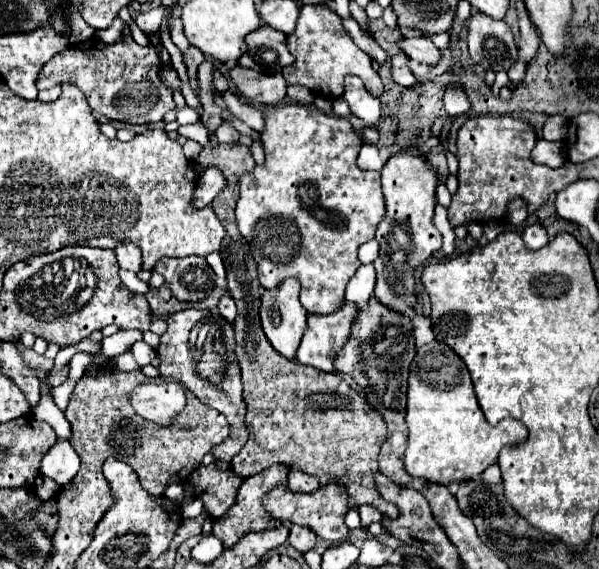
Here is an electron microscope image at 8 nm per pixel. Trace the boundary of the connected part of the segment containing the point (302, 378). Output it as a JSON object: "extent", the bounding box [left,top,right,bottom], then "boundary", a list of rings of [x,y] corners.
{"extent":[197,144,397,518],"boundary":[[[219,144],[217,148],[203,148],[201,154],[197,156],[197,162],[201,166],[217,166],[227,178],[225,190],[211,202],[211,206],[227,232],[221,246],[221,258],[227,270],[229,294],[237,304],[237,318],[233,322],[237,340],[235,354],[241,366],[243,400],[247,406],[249,432],[251,432],[251,420],[263,410],[293,406],[293,412],[297,412],[297,430],[293,428],[283,448],[265,450],[253,440],[253,436],[249,436],[243,450],[231,460],[231,470],[241,478],[247,478],[271,466],[285,464],[287,468],[311,472],[321,480],[321,484],[335,478],[341,480],[347,486],[347,490],[355,496],[357,506],[371,504],[379,512],[395,518],[397,508],[393,504],[387,504],[375,488],[375,474],[379,470],[377,458],[381,444],[387,440],[387,426],[381,414],[377,414],[377,410],[373,410],[369,402],[341,378],[341,374],[337,372],[321,374],[321,370],[313,370],[309,366],[301,366],[297,362],[281,358],[281,354],[277,354],[269,346],[269,340],[265,338],[263,328],[259,324],[261,284],[257,278],[257,266],[251,256],[249,244],[245,242],[245,238],[241,238],[235,226],[235,214],[233,214],[239,198],[239,176],[255,168],[251,150],[243,144]]]}

